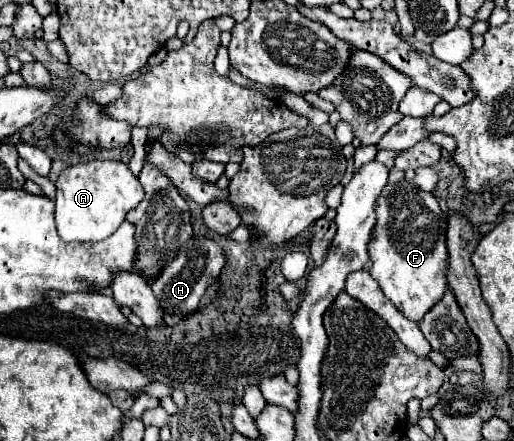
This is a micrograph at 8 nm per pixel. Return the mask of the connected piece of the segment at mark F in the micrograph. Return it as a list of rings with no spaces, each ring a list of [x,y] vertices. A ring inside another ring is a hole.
[[[407,180],[395,184],[395,188],[385,188],[377,198],[375,210],[377,224],[369,242],[369,272],[385,296],[407,318],[419,322],[447,290],[447,214],[439,208],[433,192],[423,192]]]

